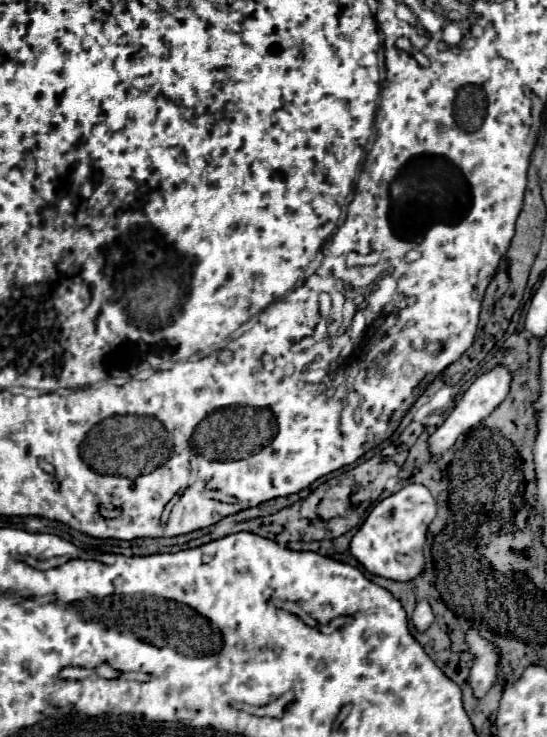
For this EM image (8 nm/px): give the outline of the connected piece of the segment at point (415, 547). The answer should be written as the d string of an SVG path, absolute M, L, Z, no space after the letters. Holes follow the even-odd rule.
M407 484L399 492L375 504L351 540L351 554L375 576L405 582L423 571L423 546L427 528L437 514L435 500L423 484ZM383 538L383 540L381 540Z

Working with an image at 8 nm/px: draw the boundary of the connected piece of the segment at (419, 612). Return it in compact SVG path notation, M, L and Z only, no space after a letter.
M421 600L413 612L413 624L419 632L425 632L431 624L433 624L433 610L431 610L431 604L427 600Z

